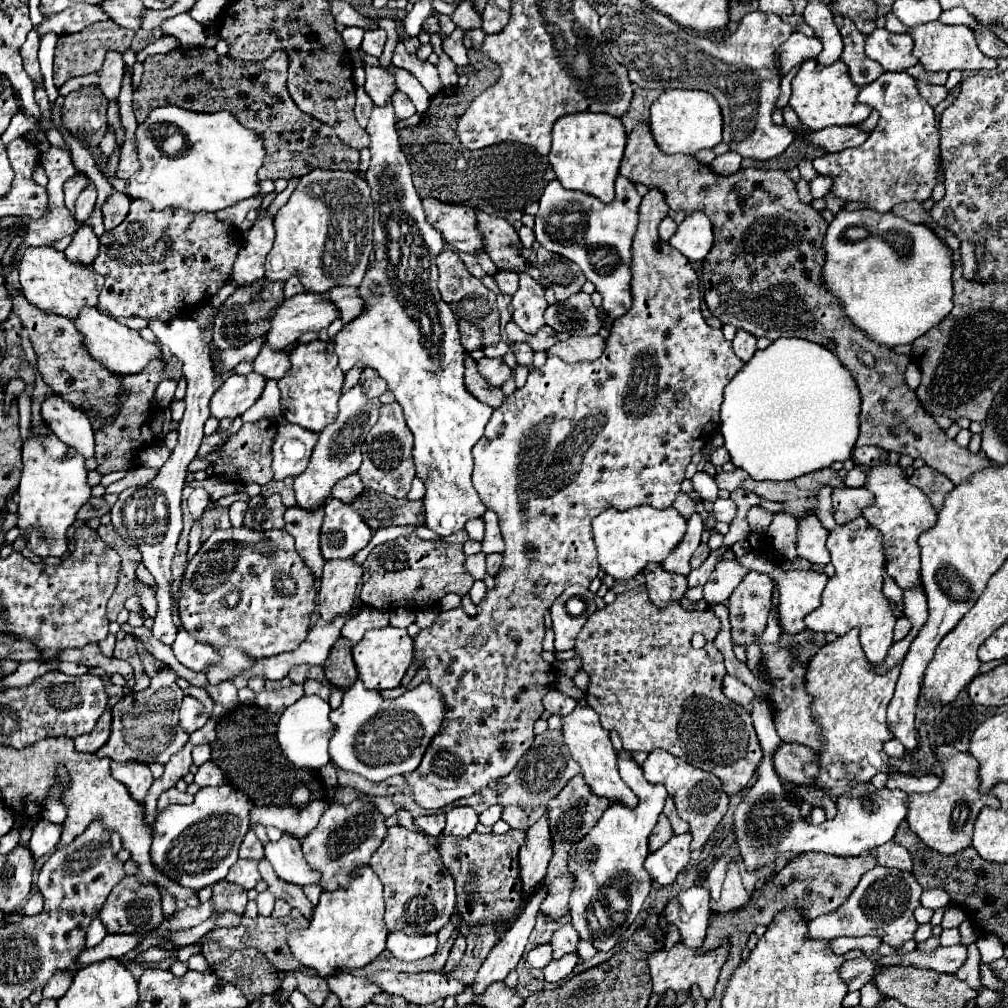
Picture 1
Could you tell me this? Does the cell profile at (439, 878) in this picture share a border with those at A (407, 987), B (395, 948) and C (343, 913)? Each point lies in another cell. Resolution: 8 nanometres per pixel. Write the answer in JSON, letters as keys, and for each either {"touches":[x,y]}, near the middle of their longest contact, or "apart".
{"A":"apart","B":{"touches":[412,934]},"C":{"touches":[382,896]}}

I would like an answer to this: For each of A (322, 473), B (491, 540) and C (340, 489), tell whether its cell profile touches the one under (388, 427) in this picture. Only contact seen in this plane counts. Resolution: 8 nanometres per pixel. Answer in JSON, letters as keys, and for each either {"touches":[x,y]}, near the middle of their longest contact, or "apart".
{"A":{"touches":[365,438]},"B":"apart","C":{"touches":[361,479]}}

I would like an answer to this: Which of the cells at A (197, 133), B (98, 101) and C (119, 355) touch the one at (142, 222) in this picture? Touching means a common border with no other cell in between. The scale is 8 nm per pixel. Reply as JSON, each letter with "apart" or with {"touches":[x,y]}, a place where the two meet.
{"A":{"touches":[170,208]},"B":"apart","C":{"touches":[114,317]}}

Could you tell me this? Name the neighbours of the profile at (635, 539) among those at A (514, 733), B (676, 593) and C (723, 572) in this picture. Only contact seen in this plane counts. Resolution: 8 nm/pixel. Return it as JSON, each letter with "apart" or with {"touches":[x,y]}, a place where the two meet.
{"A":{"touches":[617,508]},"B":{"touches":[651,562]},"C":"apart"}

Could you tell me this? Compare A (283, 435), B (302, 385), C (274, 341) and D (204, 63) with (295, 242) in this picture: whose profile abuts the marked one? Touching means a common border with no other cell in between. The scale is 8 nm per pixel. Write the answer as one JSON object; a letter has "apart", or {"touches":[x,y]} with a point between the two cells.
{"A":"apart","B":"apart","C":{"touches":[313,292]},"D":{"touches":[327,168]}}

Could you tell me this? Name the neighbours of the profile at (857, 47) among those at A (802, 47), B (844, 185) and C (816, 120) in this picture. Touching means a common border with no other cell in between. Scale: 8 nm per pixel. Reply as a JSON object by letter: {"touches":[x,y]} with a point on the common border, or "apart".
{"A":"apart","B":{"touches":[872,80]},"C":{"touches":[849,73]}}

